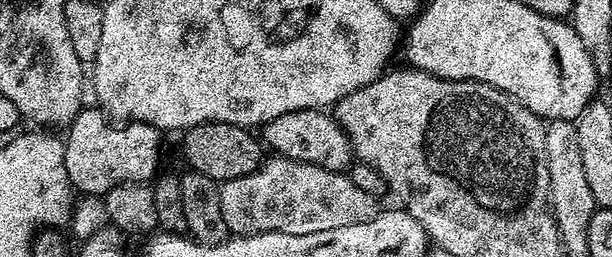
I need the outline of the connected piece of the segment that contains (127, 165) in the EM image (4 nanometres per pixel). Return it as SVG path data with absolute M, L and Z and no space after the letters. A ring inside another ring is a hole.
M81 108L80 114L67 126L68 137L63 138L66 175L73 190L80 195L103 195L118 187L118 183L151 182L160 169L161 130L141 121L110 123L99 108L91 108Z

